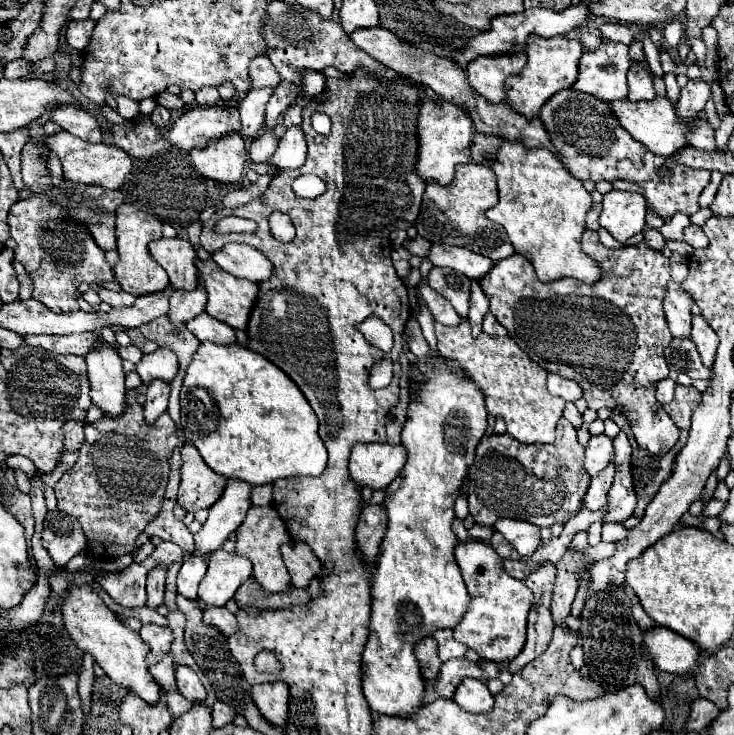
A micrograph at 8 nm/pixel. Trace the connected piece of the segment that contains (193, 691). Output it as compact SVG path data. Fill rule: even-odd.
M177 664L175 666L175 680L177 680L177 688L179 692L191 700L191 702L205 702L205 688L199 680L199 676L189 668L189 666L183 666L183 664Z

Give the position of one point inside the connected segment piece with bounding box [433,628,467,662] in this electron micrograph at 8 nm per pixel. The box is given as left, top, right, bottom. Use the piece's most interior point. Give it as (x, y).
(449, 648)

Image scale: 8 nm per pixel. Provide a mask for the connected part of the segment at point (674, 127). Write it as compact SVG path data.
M657 96L649 102L629 102L629 100L615 100L611 102L613 114L619 118L621 126L641 144L645 144L651 152L655 154L663 154L663 156L671 156L673 152L677 152L679 148L683 148L687 144L687 132L693 132L693 128L697 128L697 118L689 118L689 120L677 120L677 104L673 104L667 96Z

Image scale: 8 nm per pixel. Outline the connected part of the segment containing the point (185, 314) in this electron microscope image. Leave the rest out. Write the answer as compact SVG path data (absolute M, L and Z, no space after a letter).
M199 280L197 288L195 288L193 292L181 292L181 290L175 290L175 292L171 294L171 310L169 310L169 318L171 318L171 322L173 322L177 328L181 328L183 322L187 322L187 320L199 316L199 314L205 310L205 300L207 300L207 296L205 296L205 286L201 284L201 280Z

